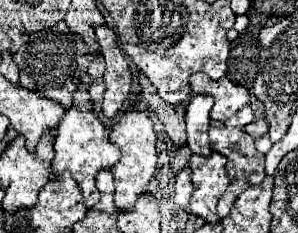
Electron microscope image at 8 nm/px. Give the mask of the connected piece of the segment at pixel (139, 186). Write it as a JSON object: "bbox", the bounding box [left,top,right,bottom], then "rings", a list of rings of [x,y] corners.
{"bbox":[110,112,156,210],"rings":[[[126,112],[110,132],[110,140],[122,152],[120,162],[112,168],[114,184],[116,184],[116,208],[128,210],[136,204],[140,194],[146,192],[148,182],[156,170],[156,132],[146,112]]]}

